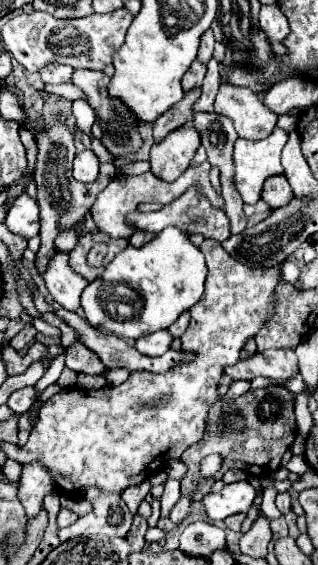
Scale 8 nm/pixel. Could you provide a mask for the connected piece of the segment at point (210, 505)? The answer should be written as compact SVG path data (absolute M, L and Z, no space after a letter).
M248 480L226 484L220 492L208 492L202 498L206 516L210 520L224 520L238 512L248 512L256 498L256 492Z

